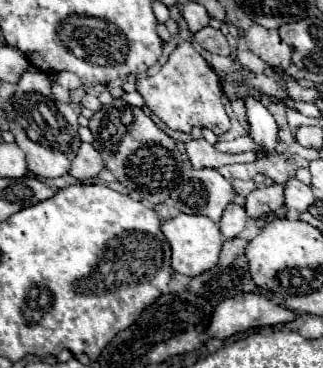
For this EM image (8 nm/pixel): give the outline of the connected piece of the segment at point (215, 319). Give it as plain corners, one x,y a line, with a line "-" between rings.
244,293
218,303
212,311
206,333
214,339
226,339
254,327
268,327
292,321
296,313
274,305
260,293

